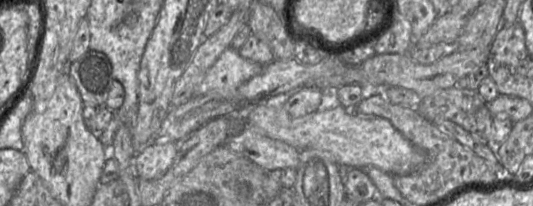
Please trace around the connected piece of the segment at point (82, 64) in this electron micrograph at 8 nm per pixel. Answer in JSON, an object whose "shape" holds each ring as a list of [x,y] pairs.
{"shape":[[[89,50],[78,60],[68,63],[66,73],[77,87],[85,105],[107,106],[111,111],[120,109],[123,103],[123,87],[115,79],[109,58],[98,51]]]}

